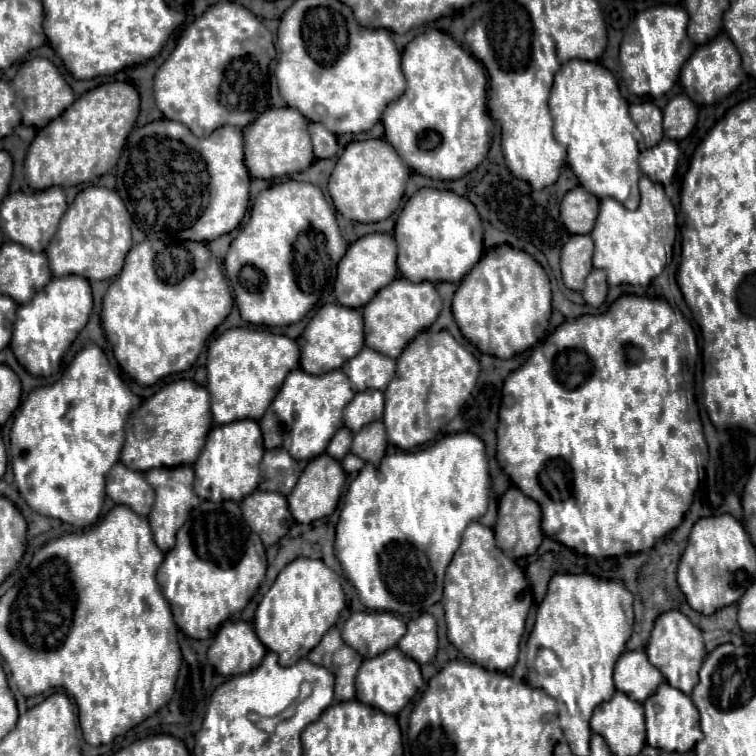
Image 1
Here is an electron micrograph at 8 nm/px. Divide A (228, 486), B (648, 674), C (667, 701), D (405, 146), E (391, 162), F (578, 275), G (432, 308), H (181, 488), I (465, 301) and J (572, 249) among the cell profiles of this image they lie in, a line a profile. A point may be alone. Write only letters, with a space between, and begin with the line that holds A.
A
B
C
D
E
F J
G
H
I

